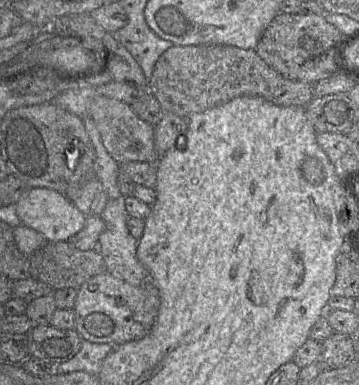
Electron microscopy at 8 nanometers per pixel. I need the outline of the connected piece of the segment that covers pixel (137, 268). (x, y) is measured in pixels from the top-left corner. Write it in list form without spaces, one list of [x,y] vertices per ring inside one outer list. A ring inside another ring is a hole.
[[[125,197],[109,200],[100,217],[105,223],[105,229],[100,234],[97,249],[103,257],[107,272],[132,285],[142,285],[149,279],[147,269],[137,258],[137,243],[127,228],[128,212],[124,203]]]

